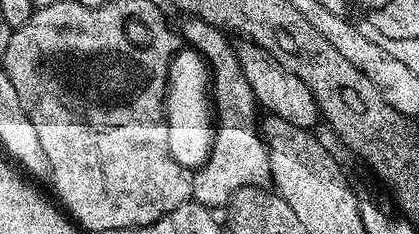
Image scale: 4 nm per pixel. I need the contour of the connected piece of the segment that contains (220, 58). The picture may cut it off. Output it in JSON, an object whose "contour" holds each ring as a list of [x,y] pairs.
{"contour":[[[196,16],[184,20],[183,26],[179,28],[182,39],[209,61],[211,98],[215,105],[217,127],[209,159],[194,171],[192,199],[201,206],[217,210],[219,206],[226,207],[239,190],[266,183],[271,176],[271,157],[264,137],[258,132],[259,103],[240,66],[236,47],[232,42],[230,44],[229,36],[220,27],[207,24]]]}

